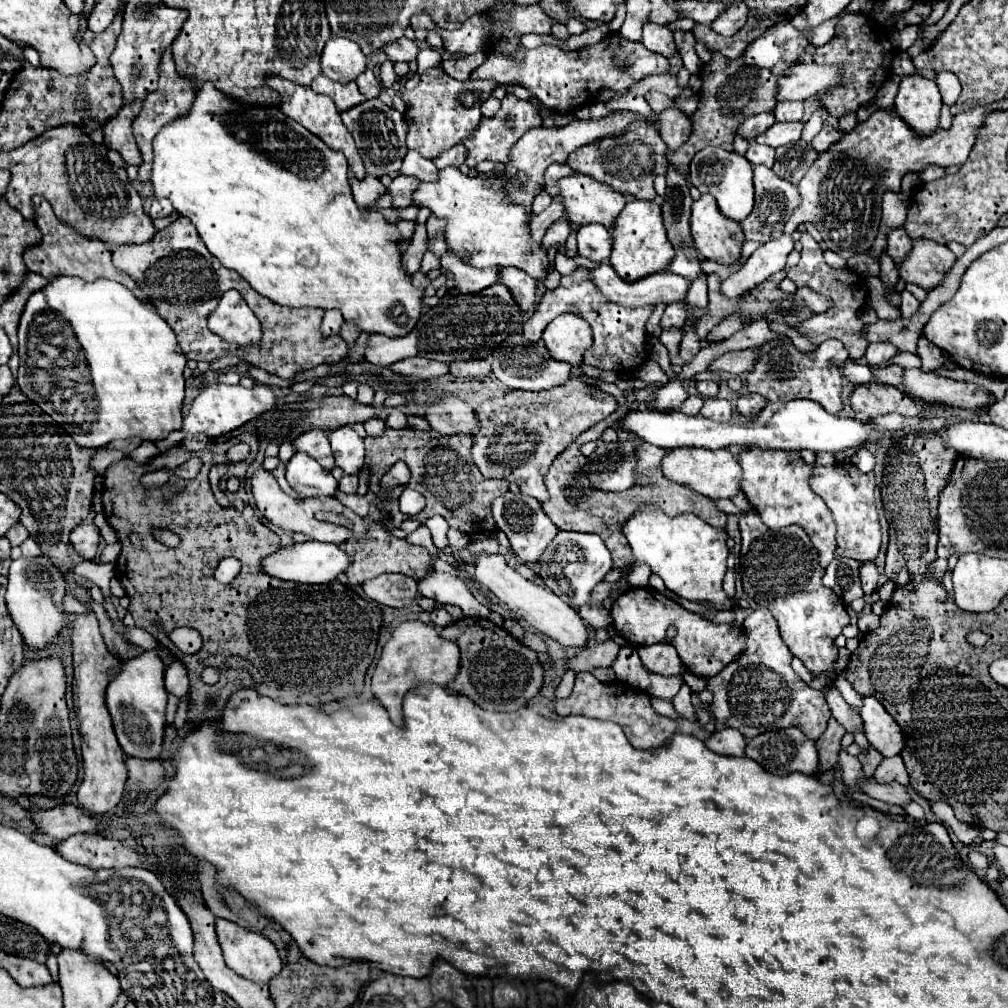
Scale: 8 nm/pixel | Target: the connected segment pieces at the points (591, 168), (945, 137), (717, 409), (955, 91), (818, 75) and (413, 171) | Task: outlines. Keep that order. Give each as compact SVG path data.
M633 121L623 135L603 137L603 139L597 139L589 145L575 149L569 155L567 165L577 173L589 175L595 181L613 187L625 197L633 195L639 199L653 199L655 197L653 179L655 175L665 173L669 165L665 151L667 151L667 145L663 143L659 131L653 125L643 123L643 121Z
M981 105L955 115L951 129L939 127L931 135L919 135L899 115L877 109L867 121L857 123L855 129L847 133L841 133L839 141L819 153L797 185L801 203L791 213L783 233L791 235L799 223L811 221L831 251L849 251L851 255L869 251L879 233L883 193L899 191L901 177L907 171L921 171L927 165L961 165L961 161L969 157L969 151L989 113L991 109Z
M717 397L705 399L705 405L701 407L701 415L719 423L727 423L733 417L733 407L727 399L717 399Z
M937 73L935 77L935 83L939 85L941 89L941 95L943 95L943 103L947 105L953 105L961 93L961 85L959 85L959 79L953 75L953 73Z
M801 63L791 67L783 81L779 81L777 99L789 101L805 101L819 93L821 89L829 89L841 85L843 71L835 65L819 65L819 63Z
M409 151L401 163L401 173L405 175L413 175L419 181L435 181L435 173L437 167L433 161L425 159L421 153L417 151Z

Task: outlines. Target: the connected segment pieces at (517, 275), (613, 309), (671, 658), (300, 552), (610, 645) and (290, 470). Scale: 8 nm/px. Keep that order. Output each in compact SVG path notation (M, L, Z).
M505 267L501 269L501 277L499 281L507 283L507 287L511 289L515 301L519 303L519 307L523 311L531 309L535 303L535 293L537 293L537 281L533 277L529 277L525 271L515 269L515 267Z
M579 267L573 275L561 277L561 281L559 281L559 285L555 289L545 291L537 311L525 323L523 335L529 341L539 341L545 325L551 319L555 319L559 313L577 313L591 325L591 331L593 331L593 347L589 347L585 351L583 361L587 365L593 365L593 367L599 367L599 369L629 371L629 369L639 369L647 361L649 341L647 341L645 323L647 323L651 311L653 311L651 305L649 307L629 309L629 307L619 307L617 303L607 301L599 293L599 289L593 285L593 281L587 277L587 273L583 273L583 269Z
M667 641L639 649L639 657L641 657L645 669L651 673L657 673L663 677L685 673L683 663L679 661L679 655L675 653L675 649L671 645L667 645Z
M321 541L295 543L291 547L279 549L271 557L263 559L263 571L265 573L271 573L279 579L295 581L295 583L331 583L341 573L345 573L349 565L351 565L351 557L341 549L341 545L321 543Z
M591 639L591 641L587 643L587 649L579 651L579 655L571 659L569 667L571 667L573 671L593 671L593 669L597 669L597 667L607 669L607 667L613 665L619 649L621 649L621 647L619 647L615 641L611 641L611 639L609 639L607 643L595 643L595 641Z
M295 453L287 463L285 473L289 485L303 497L317 495L335 495L337 481L335 477L317 465L317 461L305 453Z

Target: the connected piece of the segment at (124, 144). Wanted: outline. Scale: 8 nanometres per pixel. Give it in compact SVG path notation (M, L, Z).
M135 99L133 103L125 103L117 115L107 119L103 125L103 141L109 149L115 149L121 153L121 157L129 165L141 165L141 151L137 147L137 141L131 131L131 121L135 119L135 113L139 113L141 101Z

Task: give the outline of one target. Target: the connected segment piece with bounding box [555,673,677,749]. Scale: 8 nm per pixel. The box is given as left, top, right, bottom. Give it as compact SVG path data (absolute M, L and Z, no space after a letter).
M577 673L573 693L567 699L557 701L555 711L559 715L585 715L601 721L613 721L623 727L629 743L635 749L653 749L663 743L677 731L677 724L671 718L663 717L653 711L649 694L637 687L631 687L623 681L601 683L591 673Z

